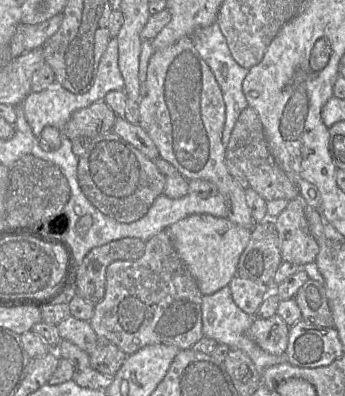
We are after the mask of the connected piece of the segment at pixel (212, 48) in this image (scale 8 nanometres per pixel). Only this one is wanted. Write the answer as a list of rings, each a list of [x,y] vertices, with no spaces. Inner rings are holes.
[[[217,21],[208,27],[196,30],[192,35],[192,40],[197,51],[213,72],[222,91],[222,96],[225,103],[225,123],[222,132],[222,143],[226,147],[239,115],[249,106],[242,90],[242,83],[247,76],[249,69],[241,67],[234,60],[228,48],[226,38],[220,30]]]

